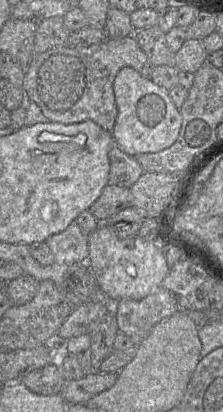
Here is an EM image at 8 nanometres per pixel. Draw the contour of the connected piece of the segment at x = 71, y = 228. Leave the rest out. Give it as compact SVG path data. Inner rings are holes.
M76 219L64 231L51 235L45 242L58 264L73 264L88 260L88 236L81 230Z

